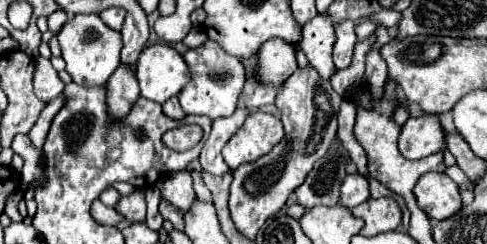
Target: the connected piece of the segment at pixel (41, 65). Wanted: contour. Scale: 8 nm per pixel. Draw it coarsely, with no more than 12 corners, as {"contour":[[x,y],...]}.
{"contour":[[44,57],[36,59],[34,93],[44,101],[64,91],[58,71]]}

